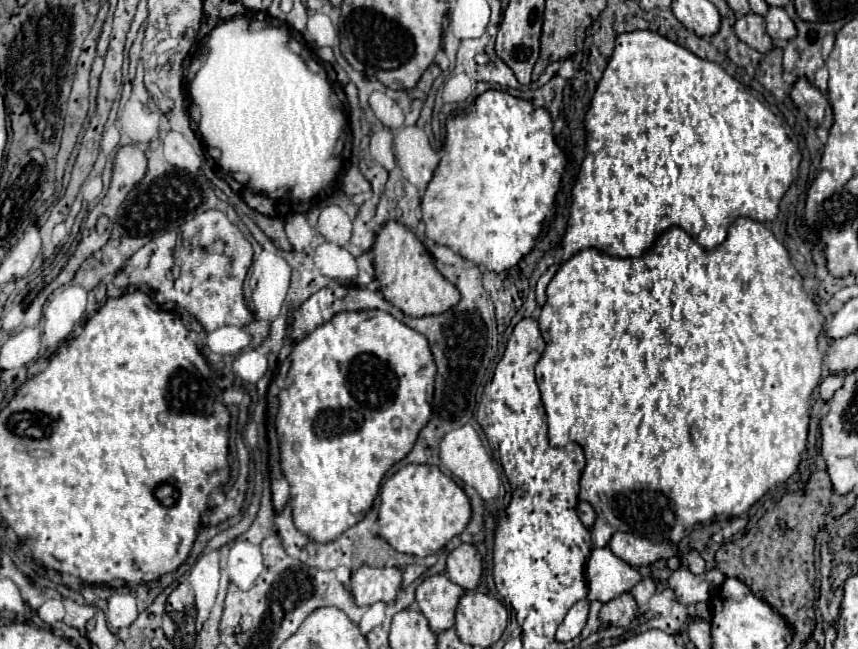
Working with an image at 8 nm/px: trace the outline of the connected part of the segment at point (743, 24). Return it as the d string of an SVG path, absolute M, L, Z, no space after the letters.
M748 13L748 15L738 17L734 23L734 31L736 31L740 41L748 43L750 47L754 47L760 53L766 53L774 47L772 39L766 33L766 21L762 15Z

